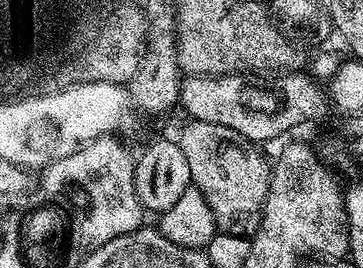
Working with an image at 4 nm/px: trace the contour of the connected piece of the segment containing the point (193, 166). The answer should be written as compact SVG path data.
M200 120L189 124L178 136L178 142L182 153L186 153L186 165L190 165L192 186L203 193L214 213L217 232L245 237L255 235L264 220L273 164L270 159L268 163L257 144L234 129Z

